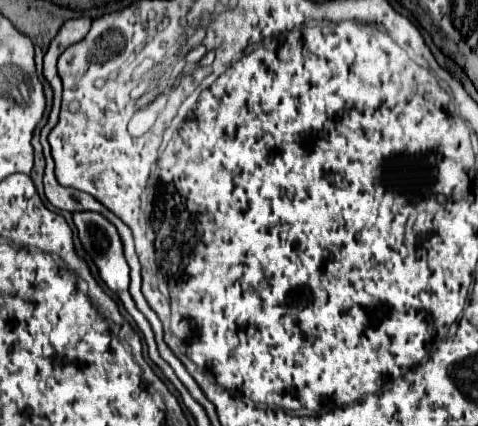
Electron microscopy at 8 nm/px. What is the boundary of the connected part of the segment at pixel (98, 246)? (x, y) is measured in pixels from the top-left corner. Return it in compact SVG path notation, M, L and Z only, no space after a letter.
M75 212L73 214L73 222L75 222L75 226L77 226L77 232L79 232L79 238L81 238L81 244L83 244L83 248L85 248L85 252L89 252L91 254L91 258L93 258L93 262L95 262L95 266L99 268L99 274L101 274L101 278L103 278L103 282L121 298L121 302L123 302L123 306L125 306L125 310L133 316L133 320L137 322L137 326L139 326L139 330L143 332L143 336L145 336L145 342L147 342L147 346L149 346L149 356L151 356L151 360L163 370L163 374L173 382L173 386L179 390L179 394L181 394L181 398L187 398L187 396L191 396L189 394L189 390L183 386L183 382L177 378L177 374L173 372L173 368L159 356L159 350L157 350L157 344L155 344L155 336L153 336L153 330L151 330L151 324L147 322L147 318L137 310L137 306L135 306L135 302L133 302L133 298L131 298L131 294L129 294L129 264L127 264L127 260L125 260L125 256L123 256L123 242L121 242L121 238L119 238L119 232L117 232L117 228L103 216L103 214L99 214L99 212Z

